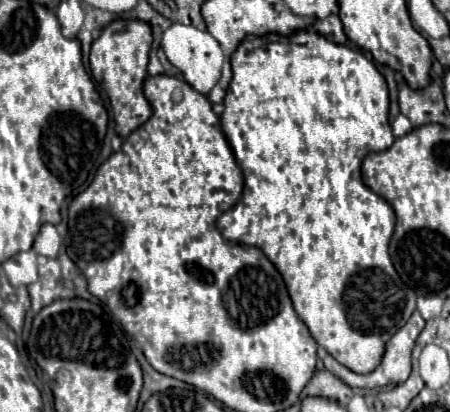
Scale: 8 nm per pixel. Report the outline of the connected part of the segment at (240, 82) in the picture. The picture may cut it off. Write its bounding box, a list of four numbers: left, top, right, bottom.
[216,30,416,374]

